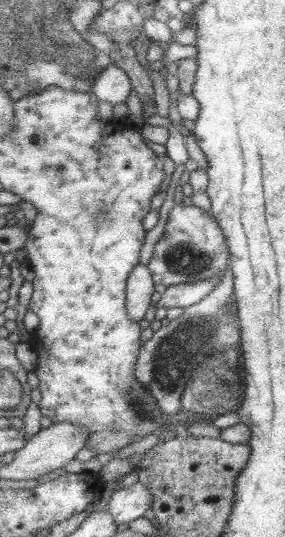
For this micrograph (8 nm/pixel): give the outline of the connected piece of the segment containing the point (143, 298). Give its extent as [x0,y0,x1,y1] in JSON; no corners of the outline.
[126,265,155,321]

